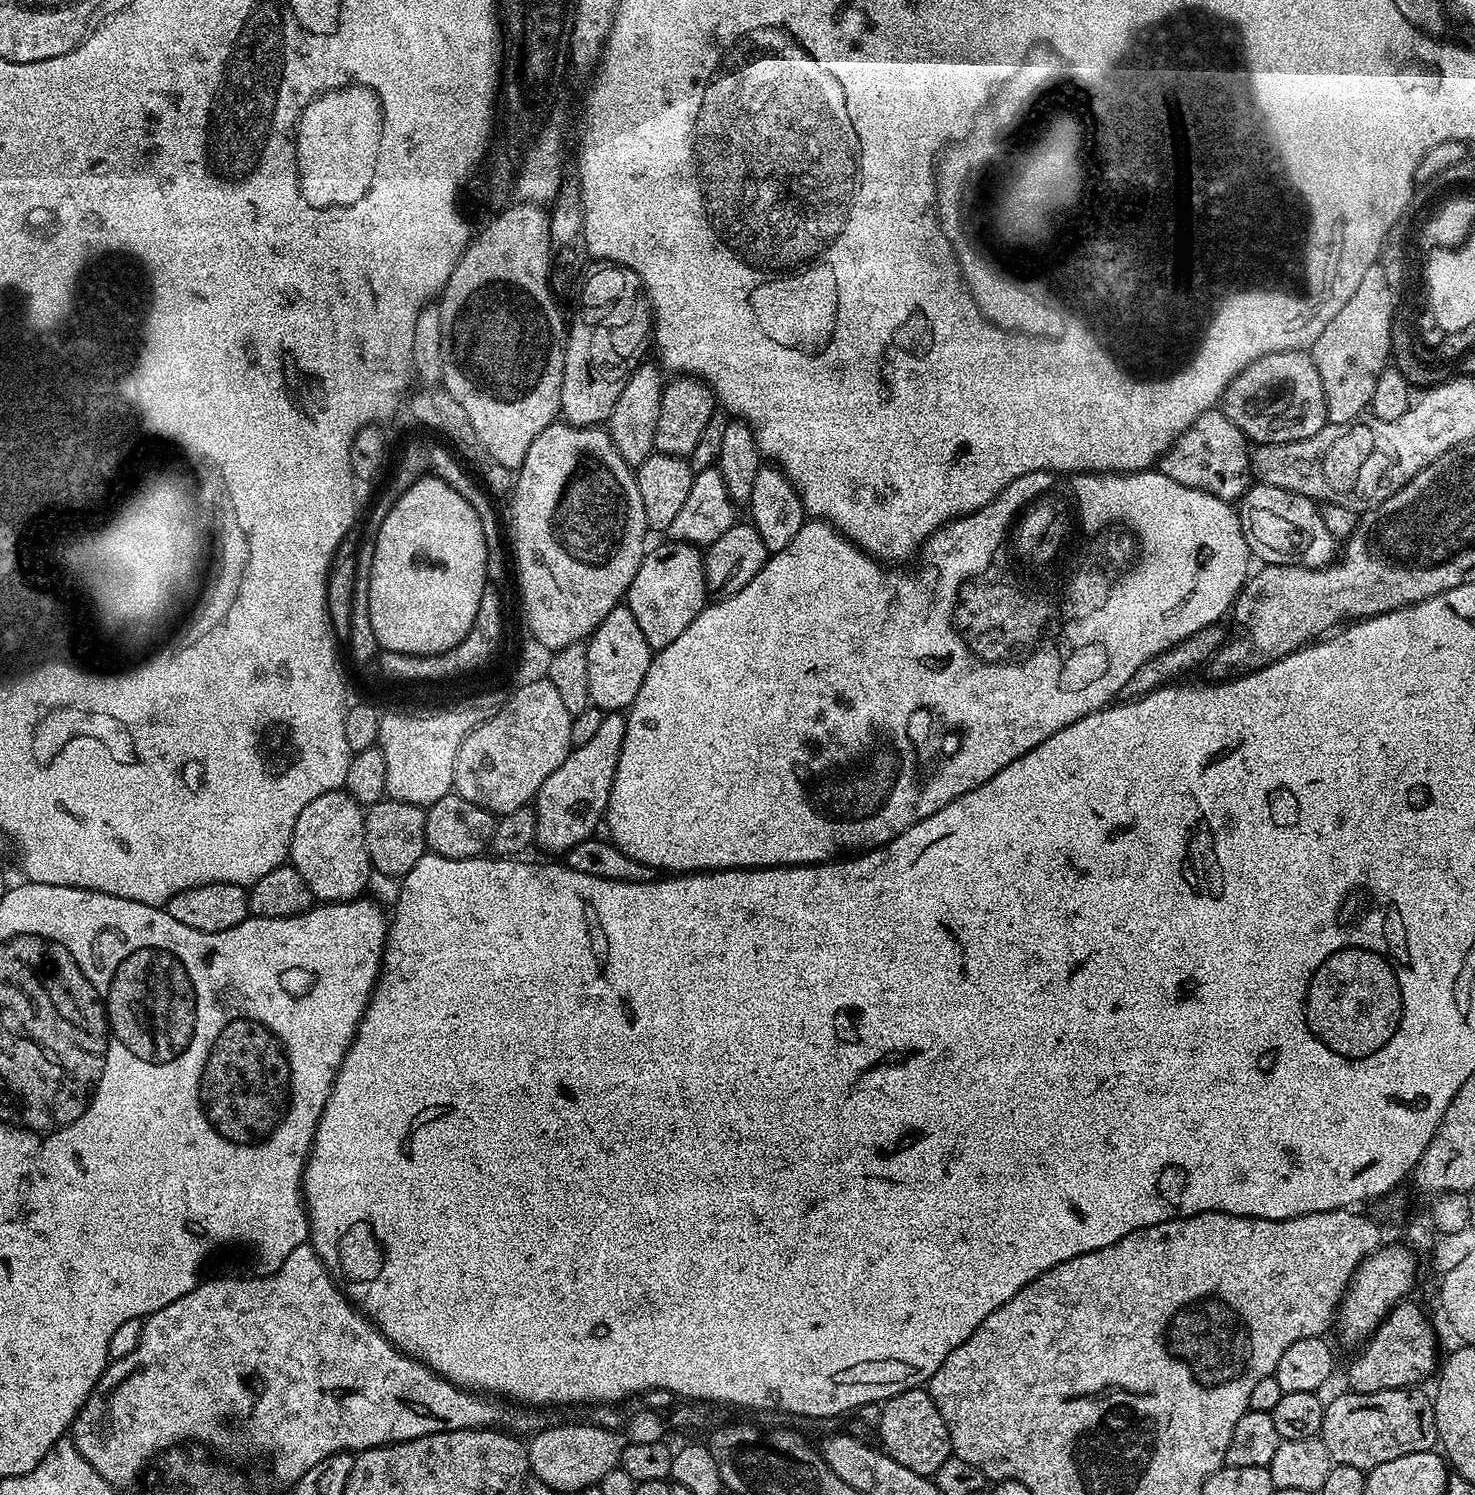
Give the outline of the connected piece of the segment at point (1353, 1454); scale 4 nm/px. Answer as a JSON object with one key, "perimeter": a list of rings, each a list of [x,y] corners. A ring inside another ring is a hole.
{"perimeter":[[[1419,1387],[1395,1388],[1381,1392],[1344,1390],[1324,1406],[1319,1438],[1323,1440],[1333,1465],[1345,1464],[1365,1470],[1382,1466],[1402,1454],[1431,1452],[1437,1447],[1433,1397]]]}

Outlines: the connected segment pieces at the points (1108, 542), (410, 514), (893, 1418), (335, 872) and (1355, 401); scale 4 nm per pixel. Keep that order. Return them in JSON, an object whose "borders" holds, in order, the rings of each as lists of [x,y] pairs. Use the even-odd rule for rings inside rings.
{"borders":[[[[1145,470],[1145,471],[1143,471],[1143,472],[1092,472],[1092,473],[1091,473],[1091,474],[1076,474],[1076,475],[1073,475],[1073,476],[1072,476],[1072,477],[1071,477],[1071,478],[1069,478],[1069,477],[1068,477],[1068,476],[1067,476],[1067,475],[1064,475],[1064,474],[1057,474],[1057,473],[1055,473],[1055,472],[1031,472],[1031,473],[1030,473],[1030,474],[1026,474],[1026,475],[1025,475],[1025,476],[1020,476],[1020,477],[1019,477],[1019,478],[1018,478],[1018,479],[1016,479],[1016,480],[1015,480],[1015,481],[1014,481],[1014,482],[1010,482],[1010,483],[1009,483],[1009,484],[1008,484],[1008,485],[1006,485],[1006,487],[1004,487],[1004,488],[1003,488],[1003,490],[1002,490],[1002,491],[1001,491],[1001,492],[999,492],[999,493],[998,493],[998,494],[997,494],[997,495],[996,495],[996,496],[995,496],[995,498],[994,498],[994,499],[992,499],[992,500],[991,500],[991,502],[990,502],[990,503],[989,503],[989,504],[987,504],[987,505],[986,505],[986,506],[982,506],[982,507],[981,507],[981,508],[980,508],[980,509],[978,509],[978,510],[977,510],[977,512],[971,512],[971,514],[970,514],[970,515],[969,515],[969,516],[959,516],[959,518],[957,518],[957,519],[956,519],[956,520],[949,520],[949,521],[948,521],[948,523],[947,523],[947,524],[945,524],[945,525],[944,525],[944,527],[943,527],[943,528],[939,528],[939,529],[938,529],[938,530],[937,530],[937,531],[936,531],[936,532],[934,532],[934,533],[932,533],[932,535],[931,535],[931,536],[929,536],[929,537],[928,537],[928,539],[927,539],[927,540],[925,540],[925,542],[924,542],[924,547],[923,547],[923,549],[922,549],[922,551],[921,551],[921,552],[920,552],[920,553],[919,553],[919,556],[918,556],[918,561],[919,561],[919,560],[920,560],[920,572],[921,572],[921,574],[922,574],[922,575],[924,575],[924,577],[922,577],[922,578],[921,578],[921,580],[919,580],[919,578],[918,578],[918,577],[916,577],[916,576],[911,576],[911,574],[910,574],[910,573],[908,573],[908,572],[895,572],[895,570],[894,570],[894,569],[892,569],[892,568],[895,568],[895,567],[892,567],[892,566],[885,566],[885,565],[884,565],[884,564],[883,564],[883,563],[881,563],[881,561],[878,561],[878,560],[876,560],[876,559],[874,559],[874,558],[873,558],[873,556],[870,556],[870,555],[868,555],[868,553],[867,553],[867,552],[863,552],[863,551],[862,551],[862,550],[861,550],[861,549],[860,549],[860,548],[857,548],[857,547],[856,547],[856,545],[855,545],[855,544],[853,544],[853,543],[851,543],[851,542],[850,542],[850,541],[849,541],[849,539],[848,539],[848,537],[847,537],[847,536],[843,536],[843,534],[842,534],[842,533],[841,533],[841,532],[840,532],[840,531],[839,531],[839,530],[838,530],[838,529],[836,529],[836,527],[835,527],[835,526],[833,526],[833,524],[830,524],[830,523],[828,523],[828,521],[826,521],[826,520],[821,520],[821,519],[819,519],[819,518],[808,518],[808,519],[805,519],[805,522],[804,522],[804,525],[803,525],[803,526],[802,526],[802,530],[798,530],[798,534],[794,534],[794,542],[790,542],[790,546],[786,546],[786,550],[782,550],[782,551],[781,551],[781,552],[774,552],[774,553],[771,553],[771,555],[769,555],[769,557],[768,557],[768,560],[767,560],[767,562],[766,562],[766,563],[765,563],[765,564],[764,564],[764,565],[763,565],[763,566],[762,566],[762,570],[761,570],[761,571],[760,571],[760,572],[759,572],[759,573],[758,573],[758,574],[754,574],[754,578],[750,578],[750,582],[746,582],[746,586],[742,586],[742,590],[738,590],[738,594],[734,594],[734,595],[733,595],[733,596],[725,596],[725,597],[723,597],[723,598],[720,598],[720,599],[717,599],[717,600],[716,600],[716,601],[715,601],[715,602],[712,602],[712,603],[716,603],[716,604],[712,604],[712,603],[709,603],[709,604],[708,604],[708,605],[707,605],[707,606],[705,606],[705,607],[704,607],[704,609],[702,609],[702,611],[701,611],[701,612],[700,612],[700,613],[698,613],[698,615],[697,615],[697,616],[696,616],[696,617],[695,617],[695,618],[694,618],[694,622],[695,622],[695,624],[696,624],[696,628],[692,628],[692,627],[690,627],[690,626],[686,626],[686,630],[687,630],[687,632],[688,632],[688,636],[683,636],[683,635],[682,635],[682,634],[678,634],[678,639],[679,639],[679,640],[680,640],[680,644],[675,644],[675,642],[670,642],[670,647],[671,647],[671,648],[672,648],[672,652],[668,652],[668,651],[667,651],[667,650],[665,650],[665,649],[664,649],[664,648],[661,648],[661,649],[659,649],[659,652],[660,652],[660,653],[661,653],[661,654],[663,654],[663,655],[664,655],[664,660],[660,660],[660,659],[659,659],[659,658],[657,658],[657,657],[656,657],[656,656],[655,656],[655,655],[653,655],[653,658],[652,658],[652,660],[653,660],[653,661],[654,661],[654,662],[655,662],[655,663],[656,663],[656,676],[646,676],[646,678],[645,678],[645,679],[644,679],[644,681],[642,681],[642,686],[641,686],[641,687],[640,687],[640,689],[638,689],[638,694],[637,694],[637,695],[636,695],[636,697],[635,697],[635,698],[634,698],[634,702],[633,702],[633,703],[632,703],[632,707],[631,707],[631,708],[629,708],[629,709],[627,709],[627,712],[626,712],[626,738],[622,738],[622,754],[618,754],[618,770],[614,770],[614,782],[613,782],[613,783],[612,783],[612,789],[611,789],[611,790],[610,790],[610,798],[609,798],[609,799],[608,799],[608,811],[607,811],[607,813],[606,813],[606,828],[607,828],[607,824],[608,824],[608,832],[609,832],[609,833],[608,833],[608,832],[607,832],[607,835],[608,835],[608,836],[609,836],[609,837],[610,837],[610,839],[611,839],[611,841],[612,841],[612,843],[614,843],[614,844],[616,844],[616,846],[617,846],[617,848],[618,848],[618,850],[622,850],[622,854],[626,854],[626,855],[627,855],[627,856],[629,856],[629,858],[631,858],[631,859],[632,859],[632,860],[637,860],[637,861],[638,861],[638,862],[642,862],[642,863],[643,863],[643,864],[645,864],[645,865],[646,865],[646,866],[650,866],[650,867],[651,867],[651,868],[658,868],[658,869],[661,869],[661,870],[663,870],[663,871],[664,871],[664,872],[665,872],[665,873],[668,873],[668,874],[691,874],[691,873],[694,873],[694,872],[721,872],[721,871],[722,871],[722,869],[724,869],[724,868],[792,868],[792,867],[793,867],[793,866],[794,866],[794,865],[795,865],[795,864],[826,864],[826,863],[828,863],[828,861],[830,861],[830,860],[835,860],[835,859],[837,859],[837,858],[844,858],[844,857],[847,857],[847,856],[848,856],[848,855],[849,855],[849,854],[863,854],[863,853],[865,853],[865,852],[867,852],[867,851],[869,851],[869,850],[871,850],[871,849],[874,849],[874,848],[881,848],[881,846],[882,846],[882,845],[884,845],[884,844],[885,844],[885,843],[886,843],[886,842],[890,842],[890,841],[891,841],[891,840],[893,840],[893,839],[894,839],[894,838],[898,838],[898,837],[899,837],[899,836],[900,836],[900,835],[901,835],[901,834],[902,834],[902,833],[904,833],[904,831],[906,831],[906,830],[907,830],[907,828],[909,828],[909,827],[910,827],[910,826],[914,826],[914,825],[915,825],[915,824],[917,824],[917,823],[918,823],[918,822],[919,822],[919,821],[920,821],[920,820],[921,820],[921,819],[922,819],[922,818],[930,818],[930,814],[934,814],[934,813],[935,813],[935,812],[937,812],[937,811],[938,811],[938,810],[942,810],[942,806],[946,806],[946,805],[947,805],[947,804],[949,804],[949,803],[950,803],[950,802],[954,802],[954,798],[958,798],[958,797],[959,797],[959,796],[961,796],[961,795],[962,795],[962,794],[966,794],[966,793],[967,793],[967,792],[972,792],[972,791],[973,791],[973,790],[975,790],[975,788],[977,788],[977,787],[978,787],[978,786],[982,786],[982,782],[986,782],[986,781],[987,781],[987,780],[989,780],[989,779],[990,779],[990,778],[994,778],[994,774],[998,774],[998,770],[1006,770],[1006,766],[1010,766],[1010,762],[1014,762],[1014,761],[1015,761],[1015,760],[1017,760],[1017,759],[1018,759],[1018,758],[1022,758],[1022,754],[1026,754],[1026,753],[1027,753],[1027,752],[1029,752],[1029,751],[1030,751],[1030,750],[1034,750],[1034,749],[1035,749],[1035,748],[1036,748],[1036,747],[1037,747],[1037,746],[1039,746],[1039,745],[1040,745],[1040,744],[1041,744],[1041,743],[1042,743],[1042,742],[1046,742],[1046,738],[1050,738],[1050,737],[1051,737],[1051,736],[1053,736],[1053,735],[1054,735],[1054,734],[1058,734],[1058,730],[1062,730],[1062,729],[1063,729],[1063,728],[1065,728],[1065,727],[1066,727],[1066,726],[1070,726],[1070,725],[1071,725],[1071,724],[1073,724],[1073,723],[1074,723],[1074,722],[1078,722],[1078,718],[1082,718],[1082,717],[1083,717],[1083,716],[1088,716],[1088,715],[1089,715],[1089,714],[1090,714],[1090,713],[1092,713],[1092,712],[1097,712],[1097,711],[1098,711],[1098,710],[1099,710],[1099,708],[1107,708],[1107,707],[1109,707],[1109,705],[1111,705],[1111,704],[1112,704],[1112,703],[1113,703],[1113,701],[1115,701],[1115,700],[1116,700],[1116,699],[1117,699],[1117,697],[1119,697],[1119,696],[1120,696],[1120,695],[1121,695],[1121,693],[1123,693],[1123,691],[1124,691],[1124,687],[1126,687],[1126,686],[1127,686],[1127,685],[1128,685],[1128,683],[1129,683],[1129,682],[1130,682],[1130,678],[1134,678],[1134,674],[1135,674],[1135,673],[1136,673],[1136,672],[1137,672],[1137,671],[1138,671],[1138,670],[1139,670],[1139,669],[1140,669],[1140,668],[1141,668],[1141,667],[1142,667],[1142,665],[1143,665],[1143,664],[1145,664],[1145,663],[1146,663],[1146,661],[1148,661],[1148,660],[1151,660],[1151,659],[1152,659],[1152,657],[1154,657],[1154,656],[1157,656],[1157,655],[1158,655],[1158,654],[1162,654],[1162,653],[1163,653],[1163,652],[1164,652],[1164,651],[1166,651],[1166,649],[1167,649],[1167,648],[1172,648],[1172,647],[1174,647],[1174,646],[1175,646],[1175,644],[1181,644],[1181,643],[1182,643],[1182,642],[1183,642],[1183,641],[1184,641],[1184,640],[1189,640],[1189,639],[1190,639],[1190,638],[1191,638],[1191,636],[1192,636],[1192,635],[1193,635],[1193,634],[1194,634],[1194,633],[1196,633],[1196,632],[1197,632],[1197,631],[1198,631],[1198,630],[1202,630],[1202,629],[1203,629],[1203,628],[1211,628],[1211,627],[1213,627],[1213,626],[1216,626],[1216,625],[1219,625],[1219,624],[1220,624],[1220,623],[1221,623],[1221,621],[1220,621],[1220,619],[1222,619],[1222,618],[1223,618],[1223,616],[1225,616],[1225,617],[1227,617],[1227,616],[1228,616],[1228,615],[1229,615],[1229,612],[1230,612],[1230,609],[1231,609],[1231,608],[1232,608],[1232,607],[1233,607],[1233,605],[1235,605],[1235,603],[1236,603],[1236,595],[1237,595],[1237,594],[1238,594],[1238,593],[1239,593],[1239,592],[1240,592],[1240,590],[1241,590],[1241,588],[1243,588],[1243,586],[1244,586],[1244,582],[1245,582],[1245,580],[1247,580],[1247,579],[1248,579],[1248,577],[1249,577],[1249,575],[1250,575],[1250,567],[1249,567],[1249,568],[1248,568],[1248,560],[1249,560],[1249,561],[1250,561],[1250,553],[1249,553],[1249,550],[1248,550],[1248,540],[1247,540],[1247,539],[1246,539],[1246,537],[1244,537],[1244,528],[1243,528],[1243,526],[1242,526],[1242,525],[1241,525],[1241,524],[1240,524],[1240,513],[1239,513],[1239,511],[1237,511],[1237,509],[1236,509],[1236,508],[1235,508],[1235,507],[1233,507],[1233,505],[1232,505],[1232,504],[1231,504],[1231,503],[1229,503],[1229,501],[1227,501],[1227,500],[1223,500],[1223,499],[1222,499],[1222,498],[1214,498],[1214,494],[1206,494],[1206,493],[1205,493],[1205,492],[1203,492],[1203,490],[1194,490],[1194,489],[1193,489],[1193,488],[1191,488],[1191,487],[1190,487],[1190,486],[1182,486],[1182,482],[1174,482],[1174,478],[1166,478],[1166,474],[1162,474],[1162,473],[1161,473],[1161,472],[1160,472],[1160,471],[1159,471],[1159,470]],[[1076,532],[1077,532],[1077,534],[1078,534],[1078,535],[1080,535],[1080,544],[1081,544],[1081,548],[1080,548],[1080,553],[1078,553],[1078,554],[1077,554],[1077,556],[1076,556]]],[[[429,474],[424,476],[406,494],[402,494],[392,503],[390,514],[386,514],[386,522],[382,522],[380,528],[375,529],[376,545],[372,555],[372,569],[370,570],[370,626],[374,630],[374,638],[377,645],[385,652],[401,652],[411,656],[433,656],[439,652],[450,650],[466,638],[468,631],[474,626],[476,615],[480,609],[480,599],[486,590],[484,584],[490,575],[488,566],[488,547],[486,546],[486,534],[482,534],[482,522],[474,510],[471,499],[464,496],[456,488],[451,488],[446,481],[440,480],[439,475]]],[[[923,1387],[911,1388],[897,1396],[883,1401],[879,1409],[880,1440],[883,1451],[893,1456],[902,1466],[914,1470],[914,1474],[922,1474],[929,1478],[935,1477],[938,1466],[953,1455],[952,1443],[946,1422],[938,1410],[932,1396]]],[[[346,790],[327,792],[308,803],[306,810],[298,814],[298,822],[292,824],[292,841],[288,847],[290,863],[293,868],[306,878],[313,897],[317,901],[337,904],[340,900],[354,900],[368,884],[368,851],[366,850],[366,826],[364,825],[365,809]]],[[[1376,268],[1368,271],[1360,290],[1354,292],[1344,312],[1334,314],[1326,322],[1326,330],[1318,334],[1310,349],[1312,361],[1318,366],[1318,378],[1322,378],[1322,390],[1326,394],[1329,424],[1351,424],[1360,412],[1371,405],[1374,385],[1382,374],[1385,349],[1388,340],[1388,288],[1384,276]]]]}

